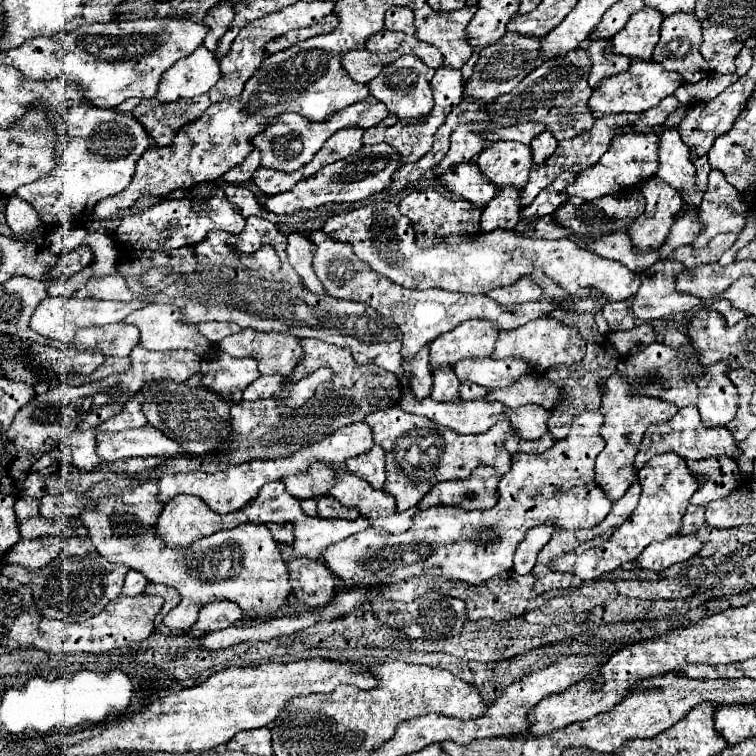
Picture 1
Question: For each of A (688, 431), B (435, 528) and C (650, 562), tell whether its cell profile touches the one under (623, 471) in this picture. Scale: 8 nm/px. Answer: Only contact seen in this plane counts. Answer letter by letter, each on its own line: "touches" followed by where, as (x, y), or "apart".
A: touches (645, 432)
B: touches (597, 456)
C: apart

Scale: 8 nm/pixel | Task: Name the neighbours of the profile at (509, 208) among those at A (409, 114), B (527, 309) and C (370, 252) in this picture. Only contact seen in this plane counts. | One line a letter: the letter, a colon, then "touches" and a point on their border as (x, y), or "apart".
A: apart
B: apart
C: touches (496, 229)

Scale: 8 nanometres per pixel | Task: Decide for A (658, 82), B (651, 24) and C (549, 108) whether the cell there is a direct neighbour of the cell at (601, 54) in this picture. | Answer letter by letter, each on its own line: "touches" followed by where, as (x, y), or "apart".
A: touches (614, 74)
B: touches (616, 53)
C: touches (590, 69)

